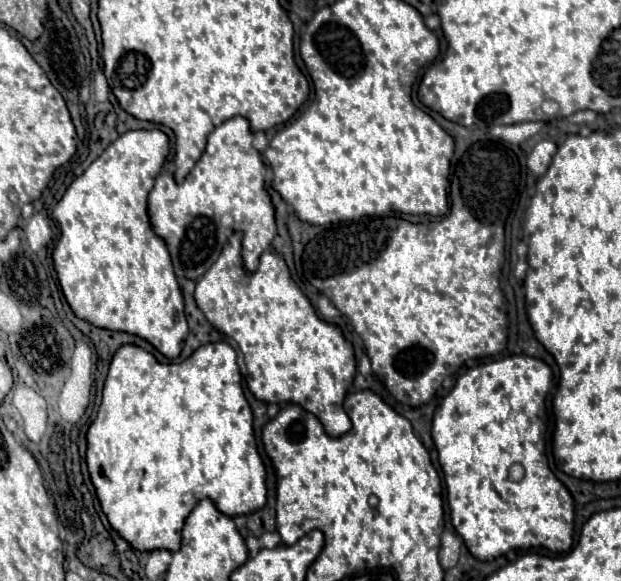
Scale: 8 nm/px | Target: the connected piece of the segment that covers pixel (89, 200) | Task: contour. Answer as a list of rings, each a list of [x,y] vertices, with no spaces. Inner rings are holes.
[[[157,128],[129,130],[111,142],[109,148],[73,180],[51,212],[61,228],[61,238],[53,250],[53,262],[63,294],[79,318],[99,328],[137,334],[151,342],[163,356],[177,358],[187,336],[183,292],[177,284],[167,244],[153,232],[147,214],[147,196],[167,154],[169,138]]]

